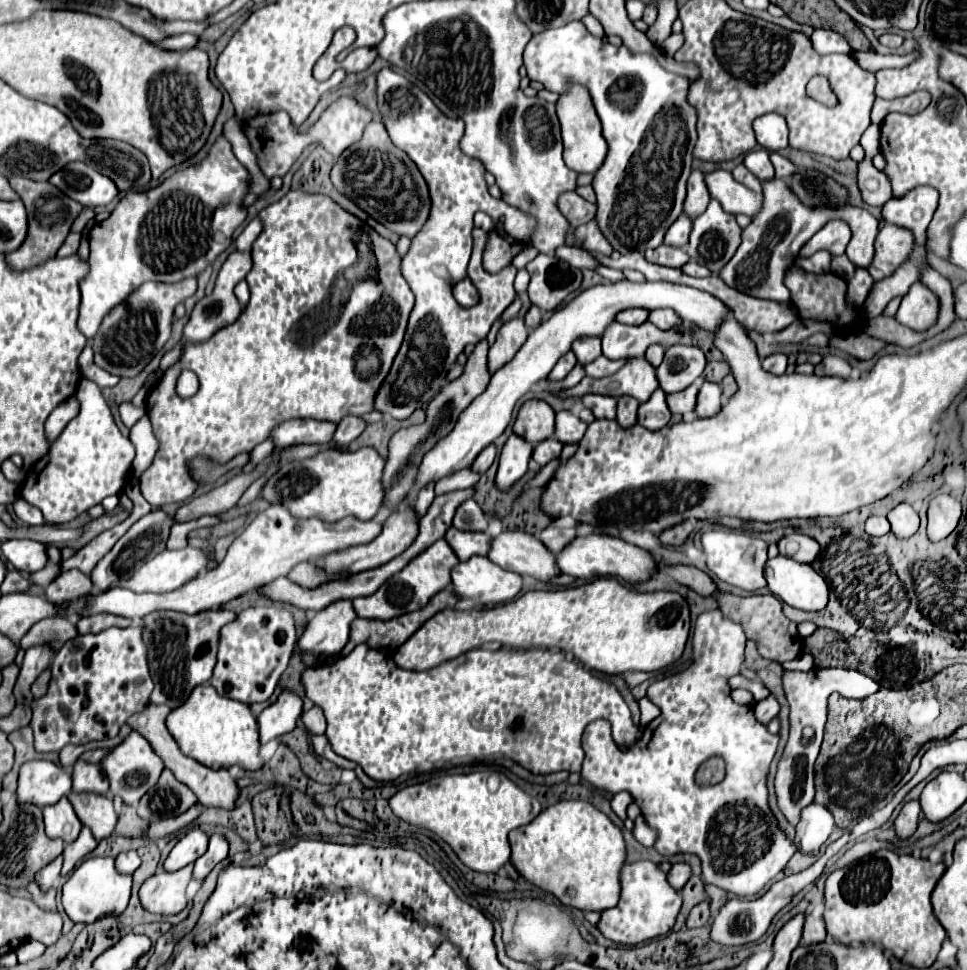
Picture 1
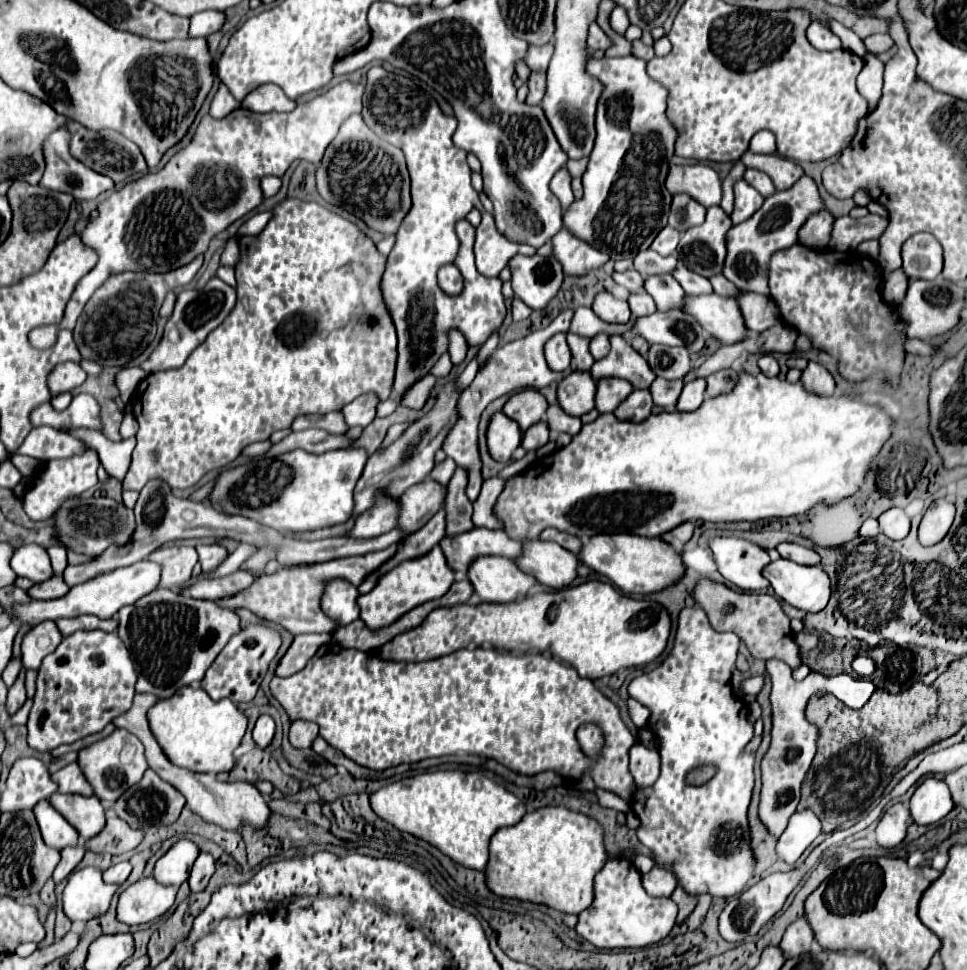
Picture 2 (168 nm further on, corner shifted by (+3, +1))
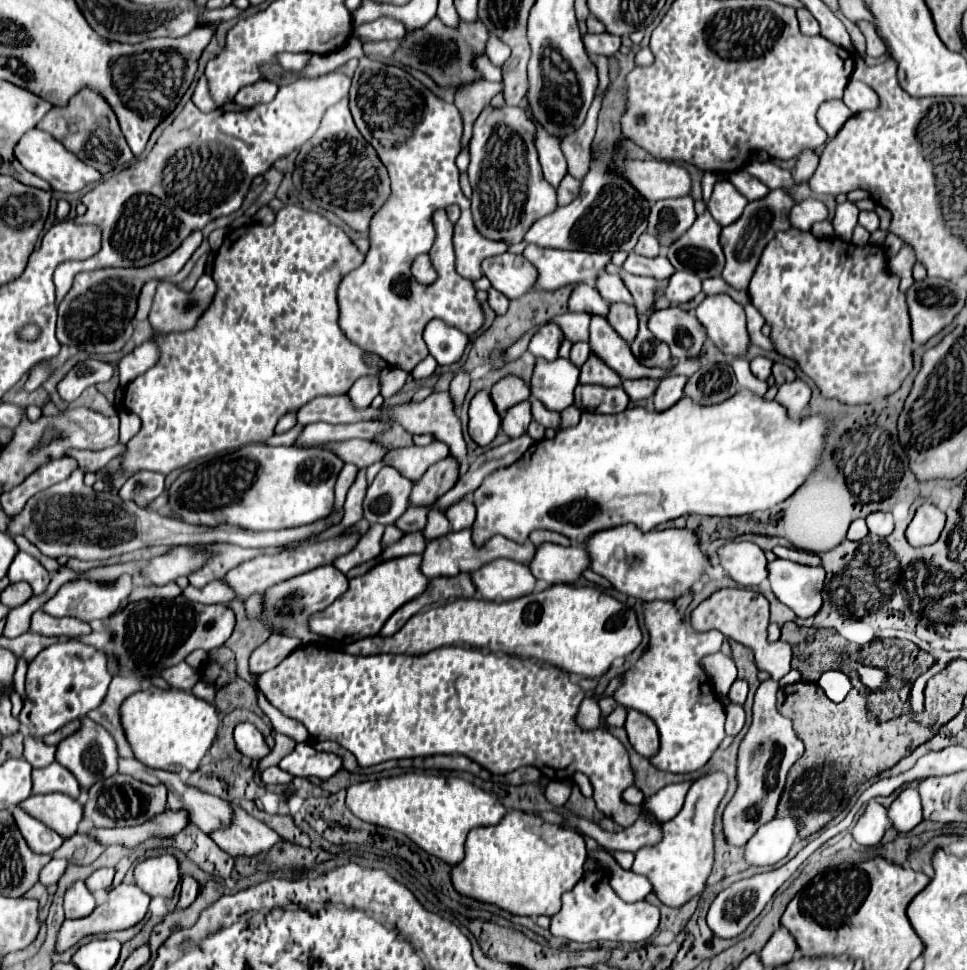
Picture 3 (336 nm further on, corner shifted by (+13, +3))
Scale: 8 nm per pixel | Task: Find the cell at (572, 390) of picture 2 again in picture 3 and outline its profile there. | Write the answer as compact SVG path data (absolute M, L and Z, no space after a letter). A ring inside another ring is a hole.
M540 358L536 360L536 368L532 376L532 396L536 396L546 408L554 412L562 412L564 408L574 404L574 388L578 386L578 376L580 376L580 370L574 364L570 364L570 360L556 358L548 362Z

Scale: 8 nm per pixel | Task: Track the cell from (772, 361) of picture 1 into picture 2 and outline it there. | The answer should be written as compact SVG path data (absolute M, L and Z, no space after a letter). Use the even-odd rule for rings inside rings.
M760 356L758 366L764 376L778 376L778 362L772 356Z

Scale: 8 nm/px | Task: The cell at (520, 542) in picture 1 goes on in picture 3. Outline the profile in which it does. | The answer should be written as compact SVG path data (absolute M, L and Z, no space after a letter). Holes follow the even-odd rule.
M546 542L536 548L528 566L536 580L546 580L548 584L572 584L582 570L588 568L588 554L582 546L564 548Z

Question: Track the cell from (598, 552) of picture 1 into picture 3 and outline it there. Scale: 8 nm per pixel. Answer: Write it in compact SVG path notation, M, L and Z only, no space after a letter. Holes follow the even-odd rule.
M634 524L596 532L586 542L590 568L606 578L618 592L640 600L674 600L682 596L704 574L708 566L706 554L698 546L698 538L690 530L650 530L642 532Z

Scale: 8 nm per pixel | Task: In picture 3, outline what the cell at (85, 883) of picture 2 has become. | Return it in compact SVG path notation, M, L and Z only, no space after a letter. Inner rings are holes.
M76 880L68 886L64 894L64 912L66 918L84 918L94 910L94 896L86 888L84 880Z

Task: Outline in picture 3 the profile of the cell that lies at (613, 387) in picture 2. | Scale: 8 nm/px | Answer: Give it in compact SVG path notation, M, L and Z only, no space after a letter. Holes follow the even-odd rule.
M590 354L590 358L580 368L580 384L614 388L614 386L622 384L622 378L612 368L608 368L600 358Z

